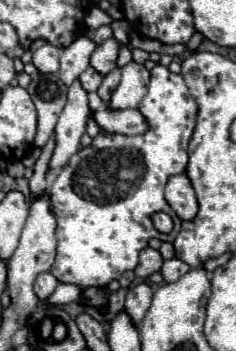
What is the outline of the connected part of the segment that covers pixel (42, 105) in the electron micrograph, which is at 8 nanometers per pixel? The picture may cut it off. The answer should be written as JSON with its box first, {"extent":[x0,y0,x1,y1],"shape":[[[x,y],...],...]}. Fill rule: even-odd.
{"extent":[28,73,66,147],"shape":[[[40,73],[28,85],[28,93],[38,111],[38,133],[36,147],[42,147],[54,133],[58,115],[66,103],[66,85],[60,81],[58,73]]]}

